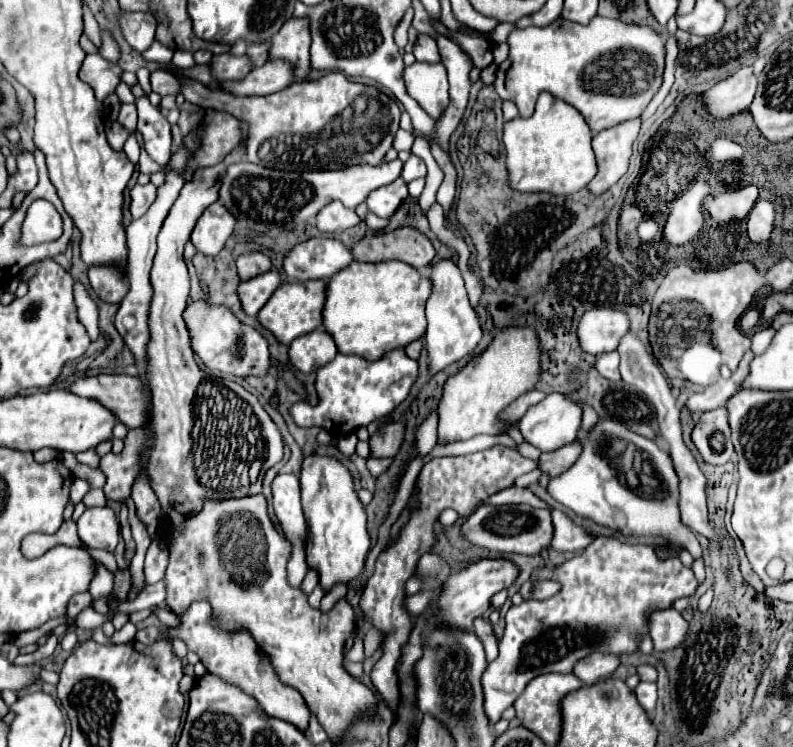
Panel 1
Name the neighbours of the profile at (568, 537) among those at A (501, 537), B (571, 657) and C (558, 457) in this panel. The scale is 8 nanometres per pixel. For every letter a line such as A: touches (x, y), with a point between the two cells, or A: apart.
A: touches (553, 529)
B: touches (585, 548)
C: apart

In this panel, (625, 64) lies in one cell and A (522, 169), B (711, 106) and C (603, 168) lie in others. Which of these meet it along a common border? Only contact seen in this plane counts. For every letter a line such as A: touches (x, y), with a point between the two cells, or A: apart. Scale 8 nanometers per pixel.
A: touches (564, 102)
B: apart
C: touches (616, 125)

